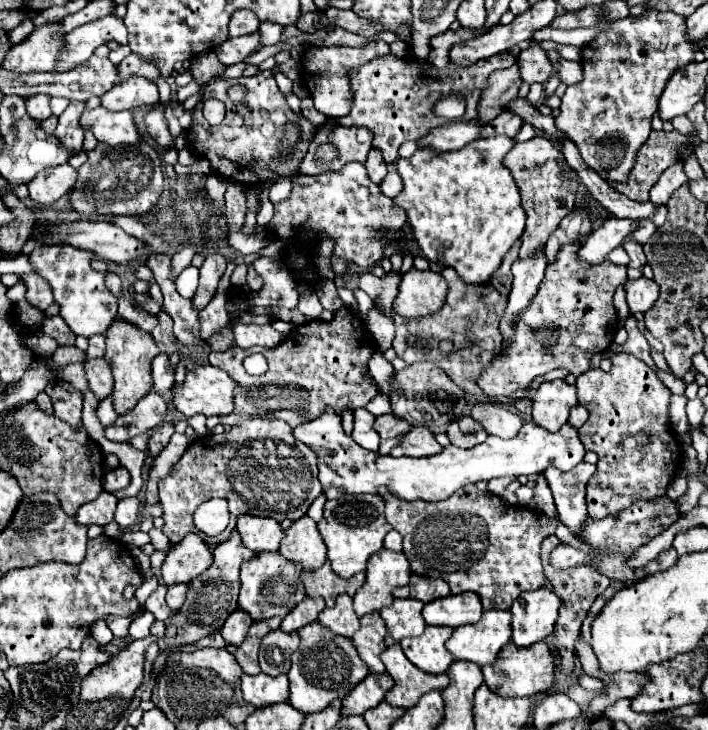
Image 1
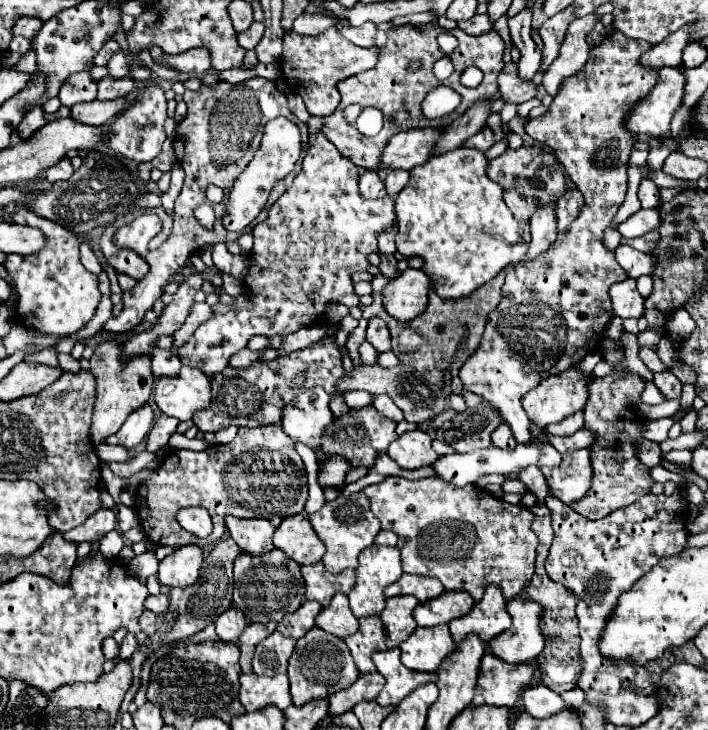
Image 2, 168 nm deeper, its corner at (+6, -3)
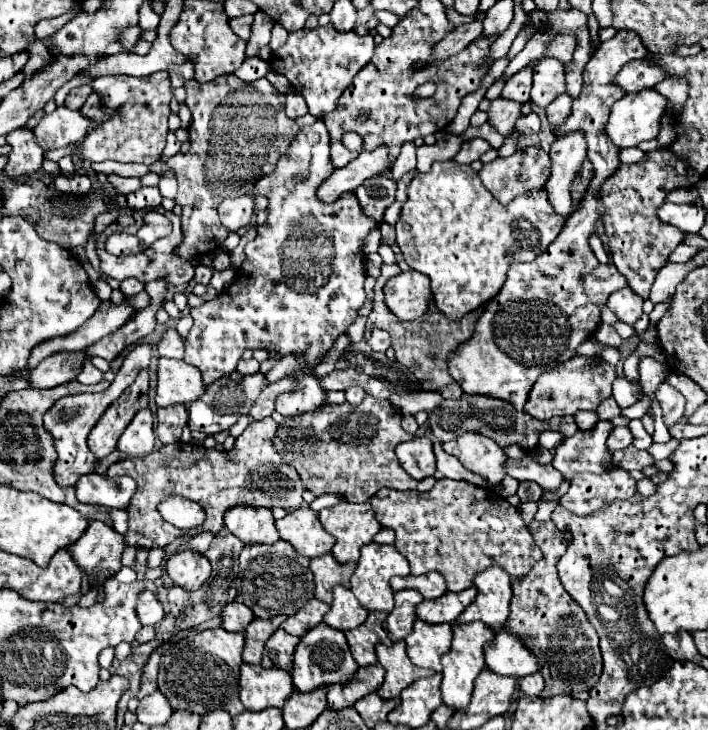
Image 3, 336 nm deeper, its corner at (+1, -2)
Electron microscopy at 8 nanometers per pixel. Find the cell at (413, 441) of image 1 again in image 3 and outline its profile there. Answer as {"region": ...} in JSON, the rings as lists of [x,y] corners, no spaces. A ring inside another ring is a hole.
{"region":[[[415,436],[409,442],[397,446],[397,458],[401,468],[415,480],[423,480],[435,474],[435,454],[433,442],[425,436]]]}

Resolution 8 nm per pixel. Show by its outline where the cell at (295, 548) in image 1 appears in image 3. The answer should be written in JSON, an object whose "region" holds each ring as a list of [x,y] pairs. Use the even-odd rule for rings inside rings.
{"region":[[[297,508],[275,522],[279,536],[289,542],[301,556],[315,558],[329,554],[335,538],[321,526],[317,512],[311,508]]]}

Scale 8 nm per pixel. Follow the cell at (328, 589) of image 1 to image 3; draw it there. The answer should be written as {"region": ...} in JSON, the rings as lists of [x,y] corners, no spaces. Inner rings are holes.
{"region":[[[333,554],[317,556],[311,560],[311,570],[315,574],[315,598],[325,604],[331,604],[333,586],[349,586],[349,578],[355,570],[355,562],[339,564]]]}

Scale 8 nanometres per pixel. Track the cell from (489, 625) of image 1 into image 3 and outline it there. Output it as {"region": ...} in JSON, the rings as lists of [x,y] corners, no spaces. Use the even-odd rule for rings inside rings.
{"region":[[[489,566],[475,576],[473,584],[477,588],[477,598],[467,606],[467,610],[457,618],[457,622],[467,624],[479,620],[491,626],[495,632],[499,632],[509,616],[509,574],[501,566]]]}

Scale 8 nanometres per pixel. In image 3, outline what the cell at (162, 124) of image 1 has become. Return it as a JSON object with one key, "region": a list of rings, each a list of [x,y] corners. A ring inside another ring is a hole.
{"region":[[[155,74],[153,78],[133,78],[133,76],[103,76],[97,78],[97,88],[101,96],[101,106],[111,114],[103,124],[95,126],[85,140],[79,144],[75,156],[89,162],[137,162],[155,164],[165,148],[167,138],[167,118],[171,114],[169,102],[173,98],[173,88],[169,74]]]}

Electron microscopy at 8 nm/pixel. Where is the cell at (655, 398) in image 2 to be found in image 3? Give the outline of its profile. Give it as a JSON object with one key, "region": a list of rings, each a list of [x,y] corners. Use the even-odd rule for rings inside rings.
{"region":[[[645,396],[641,402],[635,402],[633,406],[629,406],[629,408],[623,408],[621,410],[621,416],[627,420],[635,420],[635,418],[643,418],[643,414],[647,412],[647,408],[649,408],[649,404],[651,404],[651,400],[649,400],[649,396]]]}

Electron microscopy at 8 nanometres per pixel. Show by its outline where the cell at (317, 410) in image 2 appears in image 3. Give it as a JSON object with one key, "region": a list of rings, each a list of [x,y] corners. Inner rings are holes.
{"region":[[[319,118],[315,124],[305,126],[297,132],[285,154],[279,158],[277,168],[269,174],[271,188],[267,194],[267,224],[259,226],[257,238],[245,246],[247,258],[239,266],[233,284],[227,286],[227,290],[223,290],[215,300],[191,310],[195,322],[185,338],[183,360],[201,370],[205,386],[235,371],[242,359],[243,350],[265,348],[269,350],[269,354],[295,354],[297,366],[289,374],[297,380],[295,390],[291,390],[289,394],[281,394],[275,400],[275,410],[283,416],[303,414],[325,404],[325,390],[319,386],[319,380],[309,372],[319,364],[321,356],[331,350],[337,336],[347,332],[349,324],[357,318],[357,312],[365,302],[365,254],[361,246],[363,238],[379,224],[363,214],[353,192],[343,194],[333,204],[319,202],[319,198],[315,196],[317,186],[333,172],[333,168],[335,166],[329,160],[329,134]]]}

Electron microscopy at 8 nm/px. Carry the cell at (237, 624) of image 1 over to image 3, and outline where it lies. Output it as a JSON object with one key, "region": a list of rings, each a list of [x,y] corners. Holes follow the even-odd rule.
{"region":[[[233,602],[229,606],[225,606],[223,614],[223,628],[229,632],[245,632],[245,626],[249,626],[249,622],[255,618],[253,612],[239,602]]]}

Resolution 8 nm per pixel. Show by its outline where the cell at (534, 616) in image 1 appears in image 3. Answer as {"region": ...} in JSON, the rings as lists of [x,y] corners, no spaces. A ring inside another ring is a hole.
{"region":[[[499,632],[493,642],[485,644],[483,652],[485,666],[495,674],[523,678],[537,672],[537,658],[513,634]]]}

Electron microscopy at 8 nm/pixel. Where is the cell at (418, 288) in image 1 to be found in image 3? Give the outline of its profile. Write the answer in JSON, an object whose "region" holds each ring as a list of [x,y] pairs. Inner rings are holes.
{"region":[[[401,272],[387,280],[383,286],[385,304],[399,320],[413,320],[427,312],[431,298],[429,278],[421,272]]]}

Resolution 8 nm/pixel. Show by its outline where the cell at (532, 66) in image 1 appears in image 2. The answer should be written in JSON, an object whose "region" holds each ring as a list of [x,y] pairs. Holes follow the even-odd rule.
{"region":[[[514,61],[504,65],[504,69],[500,71],[498,85],[500,85],[502,99],[506,99],[510,103],[530,101],[532,97],[536,97],[536,91],[538,91],[538,85],[532,79],[520,79],[520,75],[516,75]]]}

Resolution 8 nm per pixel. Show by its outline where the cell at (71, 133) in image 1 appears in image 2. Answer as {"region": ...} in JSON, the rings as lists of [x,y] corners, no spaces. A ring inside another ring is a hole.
{"region":[[[62,157],[58,163],[54,163],[52,167],[48,167],[44,171],[44,177],[50,181],[50,183],[56,183],[56,181],[62,181],[62,179],[70,179],[72,175],[72,165],[70,165],[70,159],[68,157]]]}

